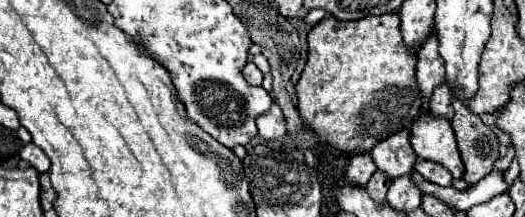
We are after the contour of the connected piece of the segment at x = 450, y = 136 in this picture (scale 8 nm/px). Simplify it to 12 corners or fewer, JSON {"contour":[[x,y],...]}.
{"contour":[[418,116],[410,144],[418,158],[462,178],[462,160],[448,120]]}

